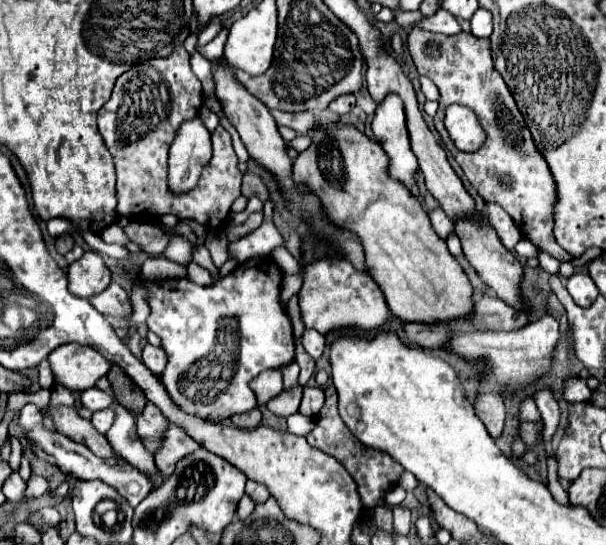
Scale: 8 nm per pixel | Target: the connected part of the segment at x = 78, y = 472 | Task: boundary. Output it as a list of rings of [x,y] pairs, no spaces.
[[[26,403],[22,407],[22,413],[18,417],[18,425],[22,427],[22,433],[24,437],[38,449],[42,449],[48,457],[54,459],[56,467],[68,475],[68,477],[74,477],[74,479],[82,479],[82,481],[90,481],[90,479],[98,479],[110,487],[114,487],[132,507],[136,507],[150,491],[152,491],[152,479],[142,473],[140,469],[136,469],[134,465],[130,465],[124,457],[120,455],[112,455],[112,457],[98,457],[94,455],[86,445],[82,443],[76,443],[74,439],[62,435],[60,431],[50,431],[44,427],[42,423],[42,411],[33,405],[32,403]]]

